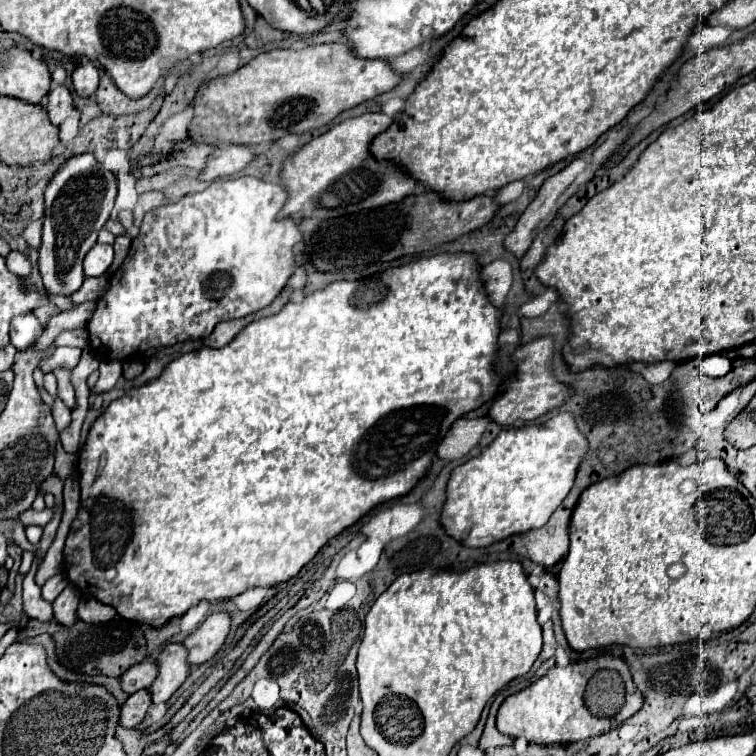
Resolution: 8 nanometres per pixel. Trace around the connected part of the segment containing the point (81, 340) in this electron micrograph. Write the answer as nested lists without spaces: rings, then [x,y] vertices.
[[[81,328],[81,330],[67,330],[67,332],[61,332],[57,338],[55,338],[55,346],[77,346],[77,348],[85,348],[87,346],[87,330]]]

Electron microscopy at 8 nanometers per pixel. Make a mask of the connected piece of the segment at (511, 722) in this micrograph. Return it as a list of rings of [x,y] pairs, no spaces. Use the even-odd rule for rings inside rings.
[[[599,656],[599,658],[591,658],[591,660],[583,660],[583,662],[573,662],[573,664],[575,666],[565,666],[565,668],[553,666],[537,682],[533,682],[531,686],[527,686],[521,692],[509,696],[501,704],[499,714],[497,714],[497,728],[501,730],[501,734],[511,736],[511,738],[525,738],[525,740],[535,742],[535,744],[573,744],[577,740],[589,740],[593,736],[601,736],[601,734],[605,734],[605,732],[621,726],[627,718],[631,718],[633,714],[637,714],[637,710],[641,710],[645,698],[635,688],[633,676],[631,676],[629,666],[625,664],[625,660],[613,658],[613,656]],[[601,666],[615,668],[625,678],[625,688],[627,688],[625,706],[621,708],[621,712],[617,714],[617,718],[593,718],[589,714],[589,710],[585,710],[585,704],[583,704],[585,682]]]

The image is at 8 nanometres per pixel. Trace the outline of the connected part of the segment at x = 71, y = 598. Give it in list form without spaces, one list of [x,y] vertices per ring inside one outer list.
[[[67,584],[65,590],[57,596],[57,600],[53,602],[53,612],[55,612],[55,620],[63,626],[71,626],[77,618],[77,604],[79,604],[81,596],[77,592],[77,588],[73,584]]]

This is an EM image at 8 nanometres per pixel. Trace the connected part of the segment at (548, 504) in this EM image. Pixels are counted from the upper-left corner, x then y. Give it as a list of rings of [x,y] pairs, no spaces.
[[[569,412],[547,420],[541,430],[523,426],[499,432],[481,454],[453,470],[441,514],[447,534],[465,546],[485,548],[509,536],[541,528],[569,494],[587,450],[589,440],[577,432]]]

